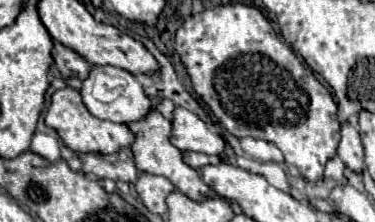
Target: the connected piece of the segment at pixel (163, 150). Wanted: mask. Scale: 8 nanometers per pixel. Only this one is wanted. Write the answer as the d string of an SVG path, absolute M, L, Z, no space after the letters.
M151 110L143 120L137 120L137 122L129 122L129 128L133 130L135 134L135 142L131 144L131 150L135 154L135 164L141 172L147 172L147 174L159 174L159 176L165 176L169 178L175 188L179 188L183 194L187 194L189 198L193 198L195 202L203 202L207 198L221 198L219 194L215 194L213 190L209 190L209 186L205 186L205 182L201 182L201 174L197 168L189 166L183 158L183 152L177 150L173 144L171 144L171 138L169 134L173 132L173 124L171 120L163 118L163 114L159 110Z

